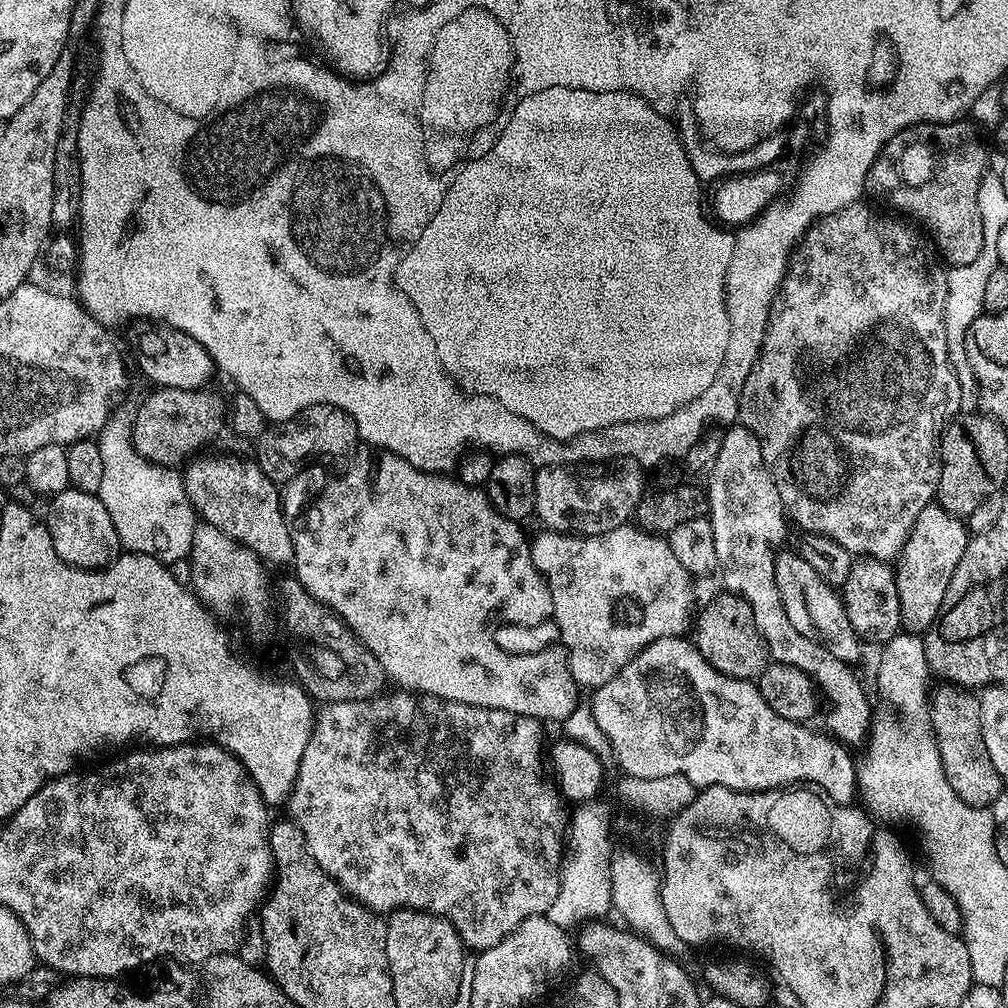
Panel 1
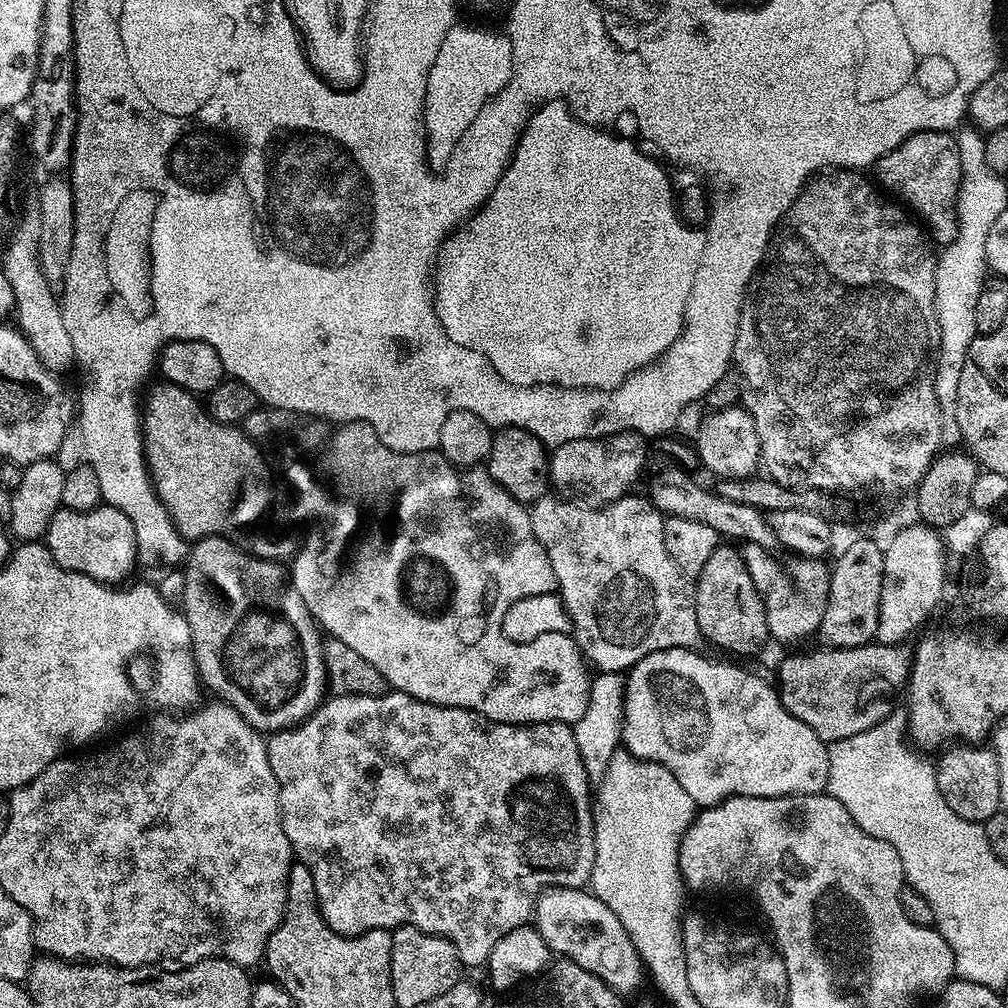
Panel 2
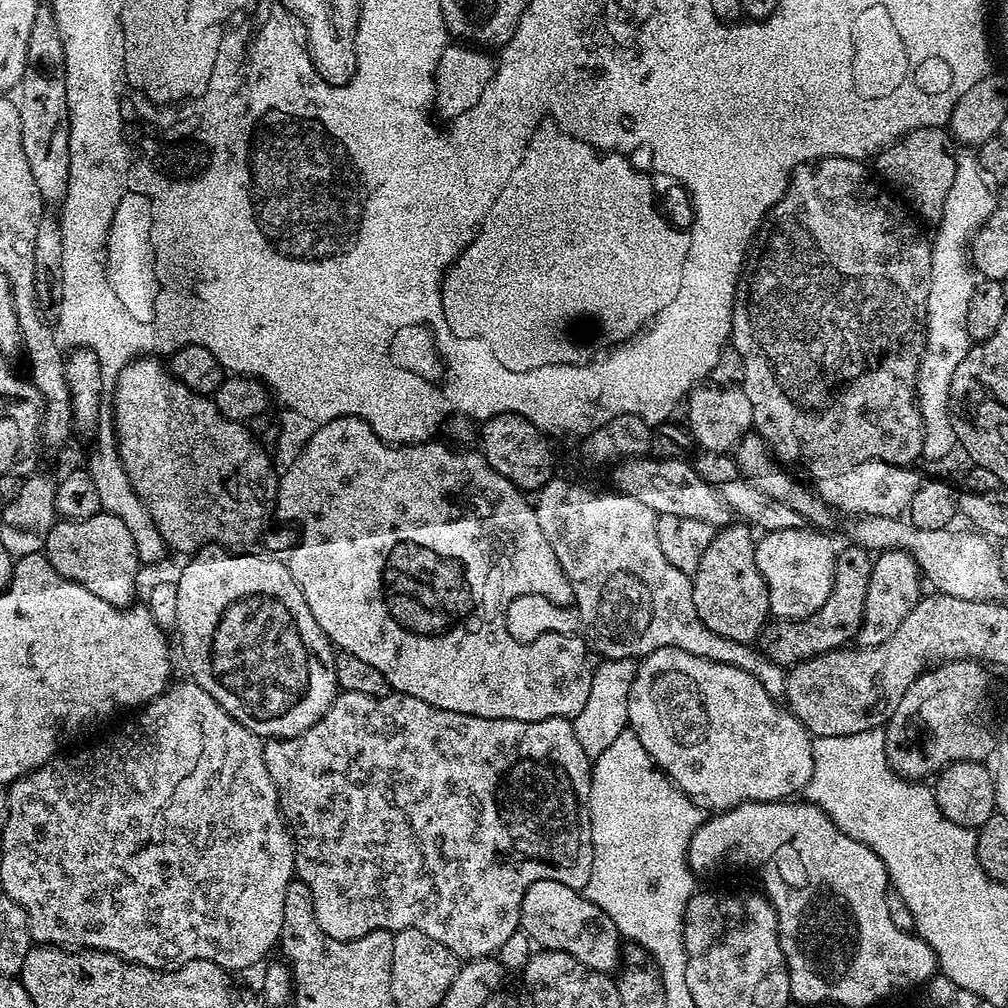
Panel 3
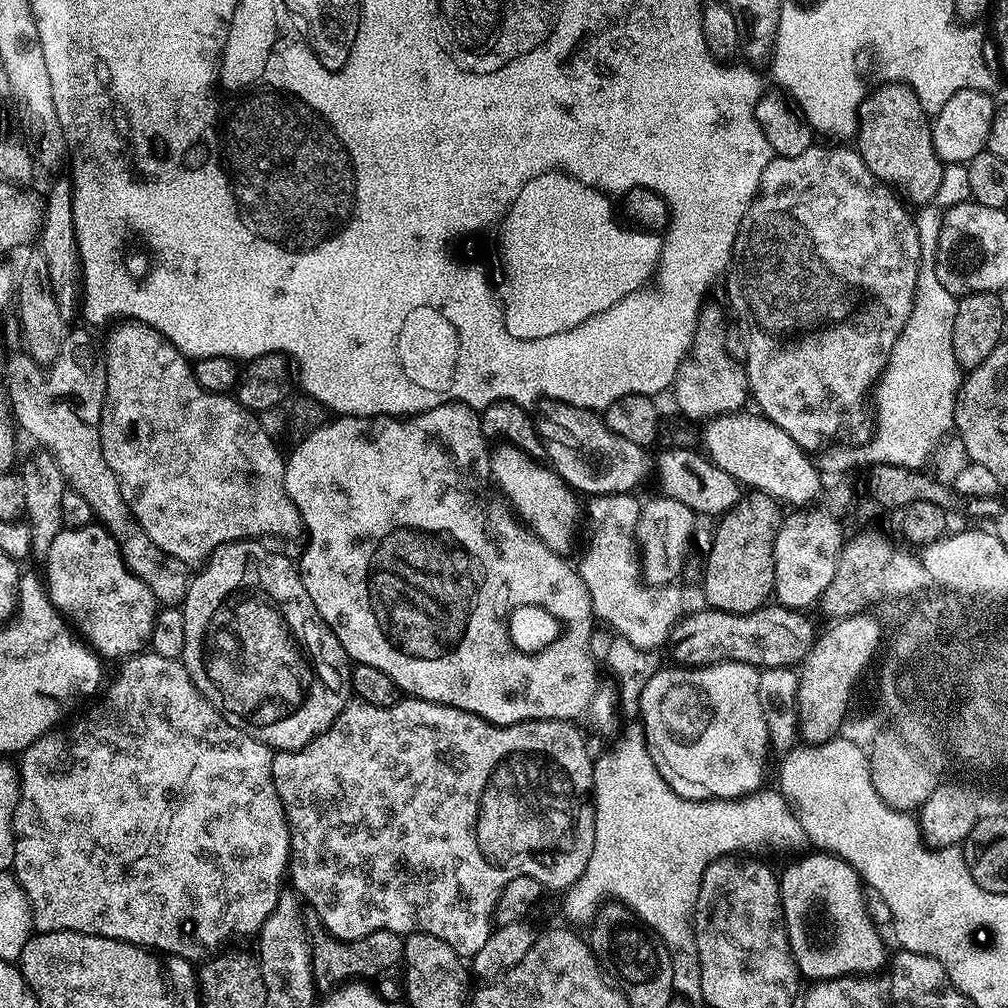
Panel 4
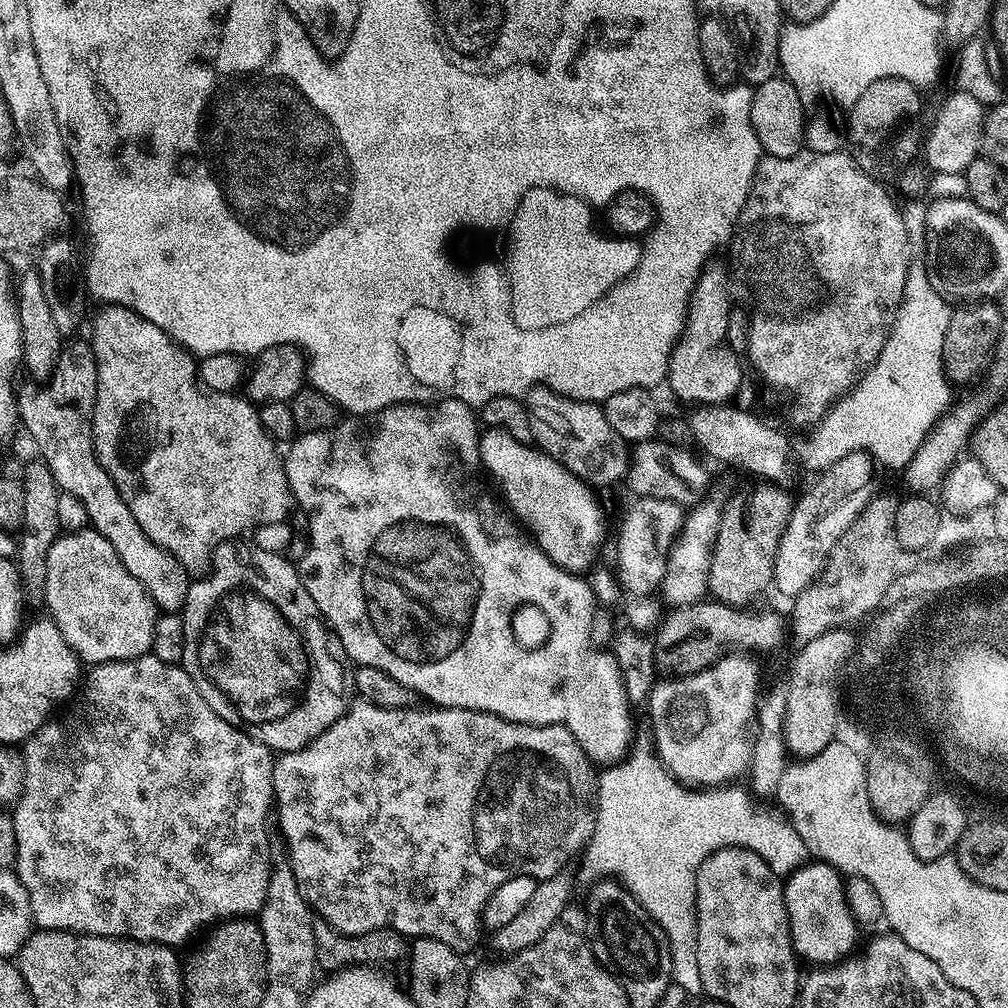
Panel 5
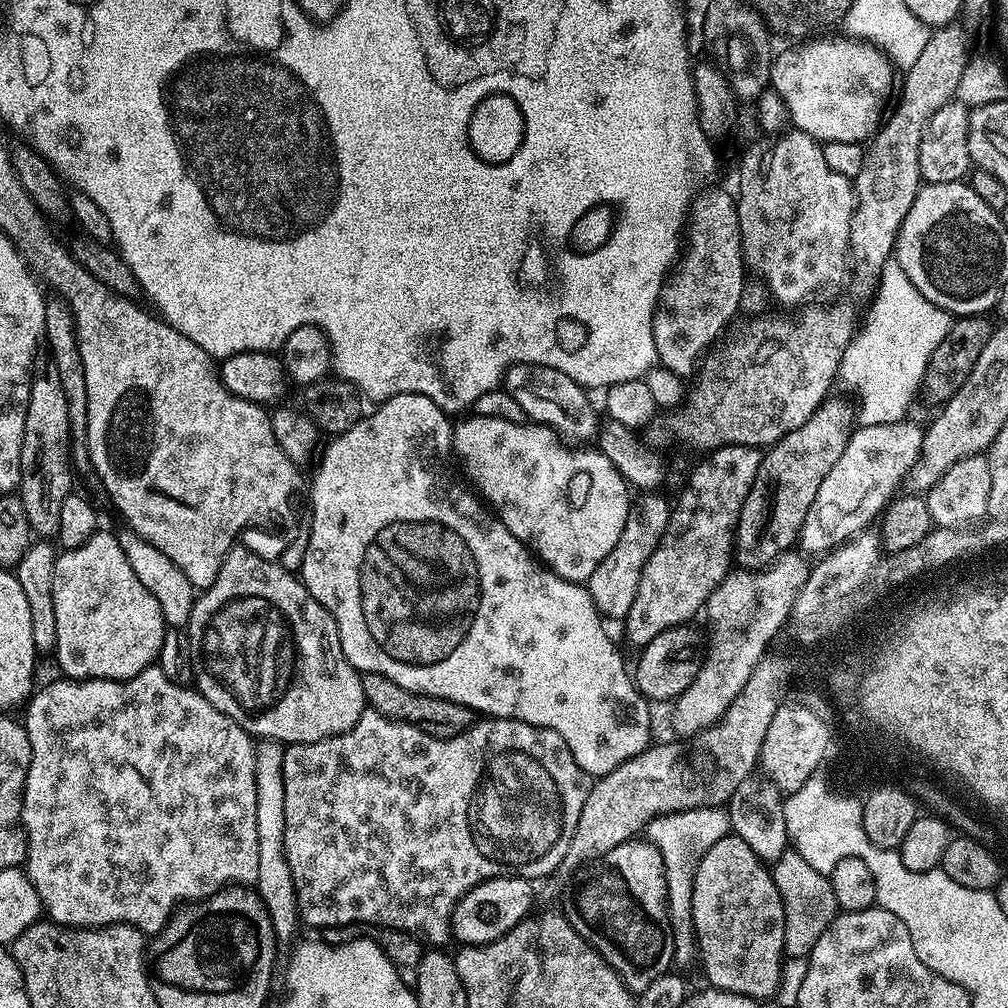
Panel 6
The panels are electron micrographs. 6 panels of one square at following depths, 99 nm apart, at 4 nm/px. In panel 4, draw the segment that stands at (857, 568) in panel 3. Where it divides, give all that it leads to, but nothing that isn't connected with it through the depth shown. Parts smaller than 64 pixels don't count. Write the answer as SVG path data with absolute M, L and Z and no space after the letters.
M769 602L744 616L719 612L710 607L705 607L703 611L689 611L672 629L670 649L677 665L711 666L731 662L751 664L757 670L792 668L812 651L818 635L818 628L812 625L808 614L795 608L785 608L779 602Z

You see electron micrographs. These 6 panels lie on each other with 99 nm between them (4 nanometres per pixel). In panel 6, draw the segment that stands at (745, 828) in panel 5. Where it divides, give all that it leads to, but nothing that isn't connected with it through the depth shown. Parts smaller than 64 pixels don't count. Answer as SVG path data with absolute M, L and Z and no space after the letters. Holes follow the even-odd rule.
M723 807L688 808L684 811L666 812L655 816L646 825L647 839L660 852L664 860L664 881L668 887L668 917L674 938L672 963L677 969L695 965L698 960L696 931L692 917L692 876L698 862L722 837L729 835L728 816ZM795 850L781 852L770 871L784 903L785 957L806 958L812 953L814 942L818 942L822 930L826 930L828 923L838 914L832 881L825 873L814 870L814 866L810 866L810 862Z

